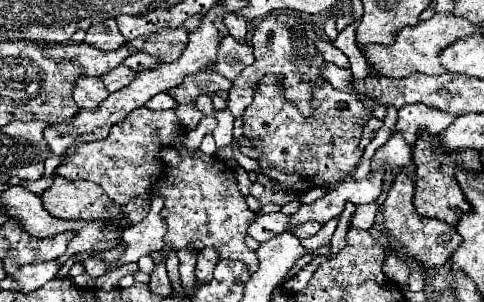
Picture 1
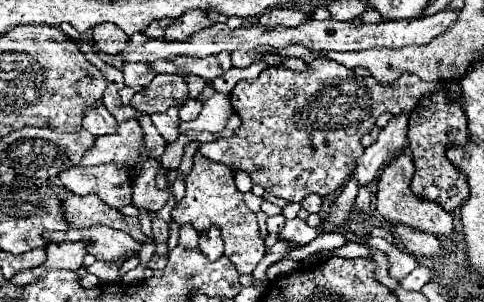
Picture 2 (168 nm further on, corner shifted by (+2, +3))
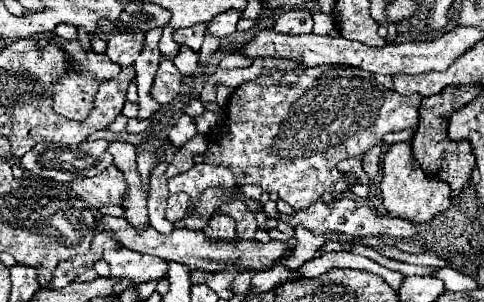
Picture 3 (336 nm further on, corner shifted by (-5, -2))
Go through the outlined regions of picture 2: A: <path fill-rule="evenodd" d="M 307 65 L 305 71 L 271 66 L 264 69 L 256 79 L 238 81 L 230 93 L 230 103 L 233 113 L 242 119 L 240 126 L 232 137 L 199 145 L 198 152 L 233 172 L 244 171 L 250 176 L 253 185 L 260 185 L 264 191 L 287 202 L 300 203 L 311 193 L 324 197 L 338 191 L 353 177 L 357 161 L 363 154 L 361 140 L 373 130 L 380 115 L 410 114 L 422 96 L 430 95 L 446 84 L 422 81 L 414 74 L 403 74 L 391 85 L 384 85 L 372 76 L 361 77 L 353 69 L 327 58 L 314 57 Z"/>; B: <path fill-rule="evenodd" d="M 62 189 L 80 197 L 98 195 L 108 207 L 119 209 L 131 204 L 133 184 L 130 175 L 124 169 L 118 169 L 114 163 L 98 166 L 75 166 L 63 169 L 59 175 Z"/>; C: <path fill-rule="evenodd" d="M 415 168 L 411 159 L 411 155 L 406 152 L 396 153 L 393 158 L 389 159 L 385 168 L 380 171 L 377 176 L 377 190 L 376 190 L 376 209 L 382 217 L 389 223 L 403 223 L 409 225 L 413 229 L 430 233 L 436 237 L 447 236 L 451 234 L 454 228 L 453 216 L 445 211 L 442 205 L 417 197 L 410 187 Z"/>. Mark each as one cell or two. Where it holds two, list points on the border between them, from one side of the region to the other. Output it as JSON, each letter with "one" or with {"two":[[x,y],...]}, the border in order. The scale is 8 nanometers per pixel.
{"A":"one","B":"one","C":"one"}

